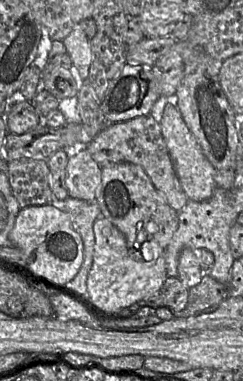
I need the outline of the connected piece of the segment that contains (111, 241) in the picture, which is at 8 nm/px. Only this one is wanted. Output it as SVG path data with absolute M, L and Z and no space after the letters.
M99 216L93 224L95 237L93 262L87 278L88 300L103 311L119 312L147 300L163 288L167 279L166 250L153 239L154 223L146 225L148 240L140 246L140 260L131 257L123 234L106 218Z

